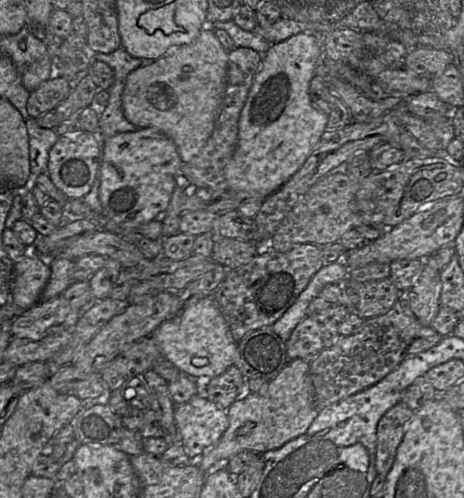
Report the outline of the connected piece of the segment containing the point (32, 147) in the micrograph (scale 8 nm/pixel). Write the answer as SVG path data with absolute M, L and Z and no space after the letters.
M31 117L25 121L25 124L29 141L30 177L24 188L32 190L36 186L36 177L47 171L49 151L59 135L55 129L40 127Z

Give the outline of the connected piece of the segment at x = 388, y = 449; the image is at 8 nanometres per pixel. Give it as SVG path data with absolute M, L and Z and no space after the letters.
M399 402L388 410L378 422L375 462L378 476L386 477L392 468L397 449L414 413L406 404Z

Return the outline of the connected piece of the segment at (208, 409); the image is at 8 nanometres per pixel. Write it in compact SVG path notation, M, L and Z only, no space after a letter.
M201 393L186 403L175 405L174 420L182 446L190 461L197 460L207 449L216 444L229 427L227 411Z

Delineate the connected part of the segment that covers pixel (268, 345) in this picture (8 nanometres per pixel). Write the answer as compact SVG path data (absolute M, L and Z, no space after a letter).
M271 326L250 331L238 342L235 365L246 380L261 378L271 381L289 362L286 342L273 331Z

